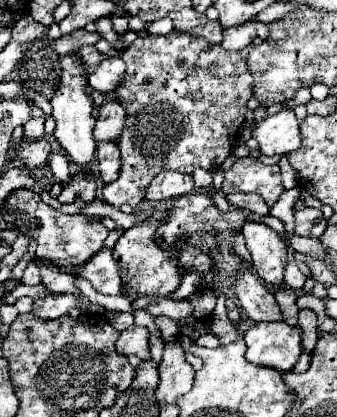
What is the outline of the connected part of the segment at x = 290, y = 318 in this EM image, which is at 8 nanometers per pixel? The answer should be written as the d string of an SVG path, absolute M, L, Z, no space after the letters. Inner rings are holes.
M279 288L279 290L275 290L273 296L275 296L275 300L277 300L277 304L279 304L281 312L283 312L283 320L287 324L291 324L291 326L297 326L299 308L297 308L295 300L297 300L299 294L295 290L289 290L289 288Z

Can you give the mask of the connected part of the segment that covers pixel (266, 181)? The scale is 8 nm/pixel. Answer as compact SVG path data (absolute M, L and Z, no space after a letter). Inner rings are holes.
M253 156L239 158L233 164L233 168L229 172L225 172L221 190L225 194L255 192L255 194L263 196L267 206L273 206L277 202L277 196L283 192L279 166L277 164L267 166ZM245 168L247 168L247 172L245 172Z

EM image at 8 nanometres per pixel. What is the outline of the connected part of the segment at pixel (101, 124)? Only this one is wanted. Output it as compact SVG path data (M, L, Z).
M107 96L105 104L101 104L101 108L99 108L97 124L95 124L95 130L93 130L95 138L99 142L101 140L117 142L123 126L125 126L125 110L123 110L123 106Z

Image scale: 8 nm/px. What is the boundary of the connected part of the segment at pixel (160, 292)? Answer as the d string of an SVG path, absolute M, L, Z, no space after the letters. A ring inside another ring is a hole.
M143 222L127 228L123 236L117 240L113 248L115 260L121 264L123 280L127 282L127 296L167 296L175 292L181 286L183 280L183 268L179 264L179 258L175 254L169 254L161 250L161 246L155 242L159 222Z

